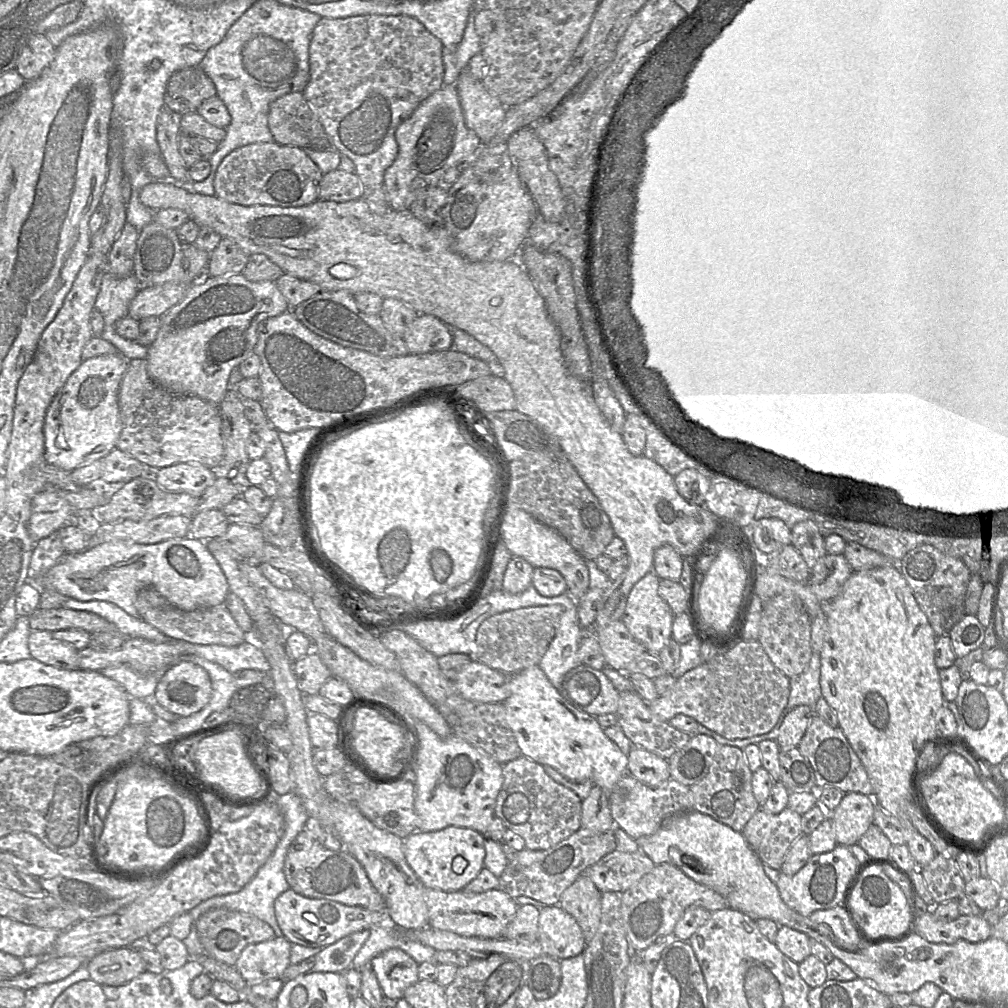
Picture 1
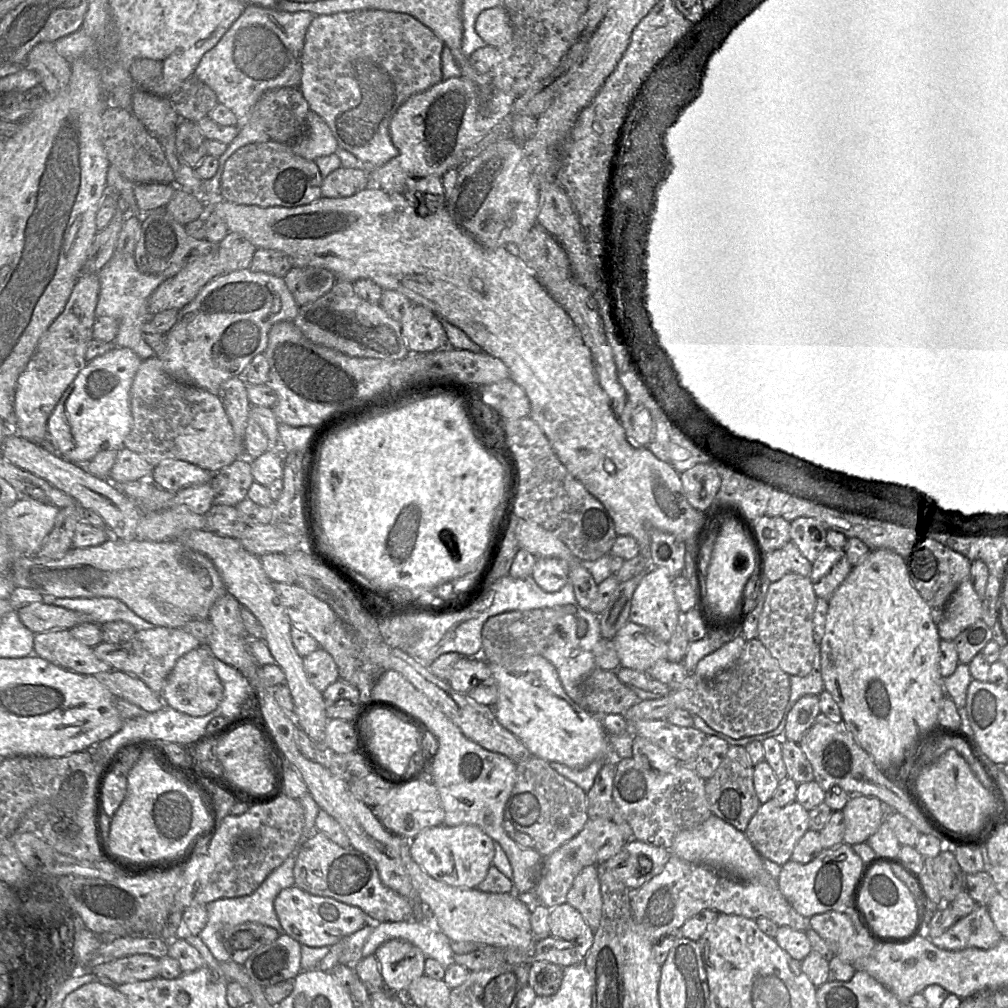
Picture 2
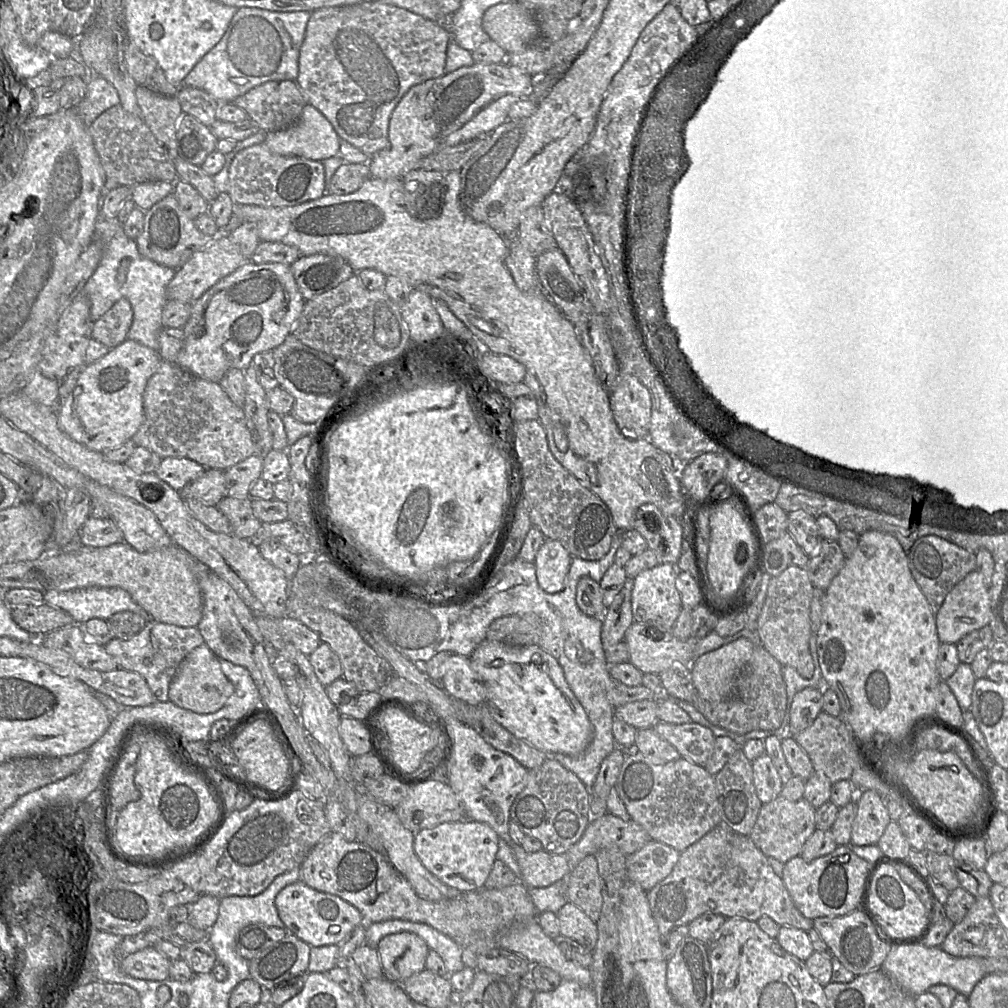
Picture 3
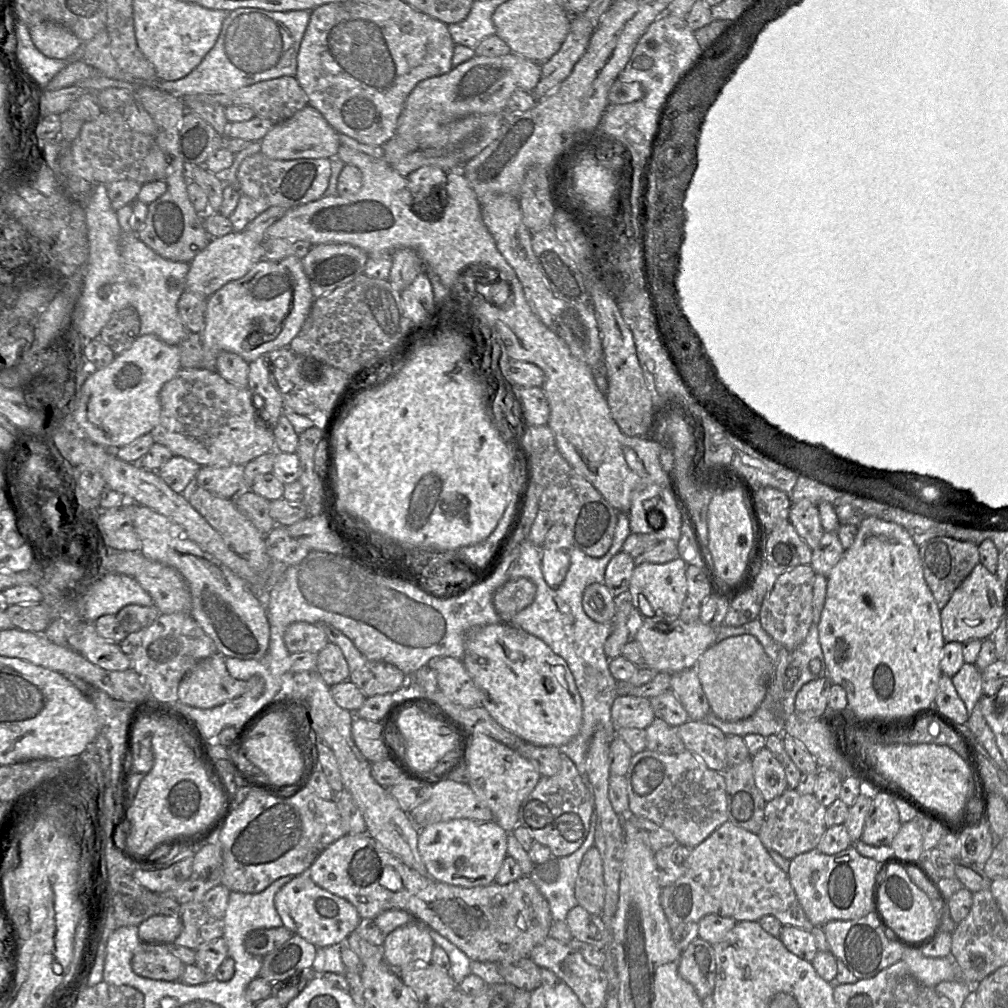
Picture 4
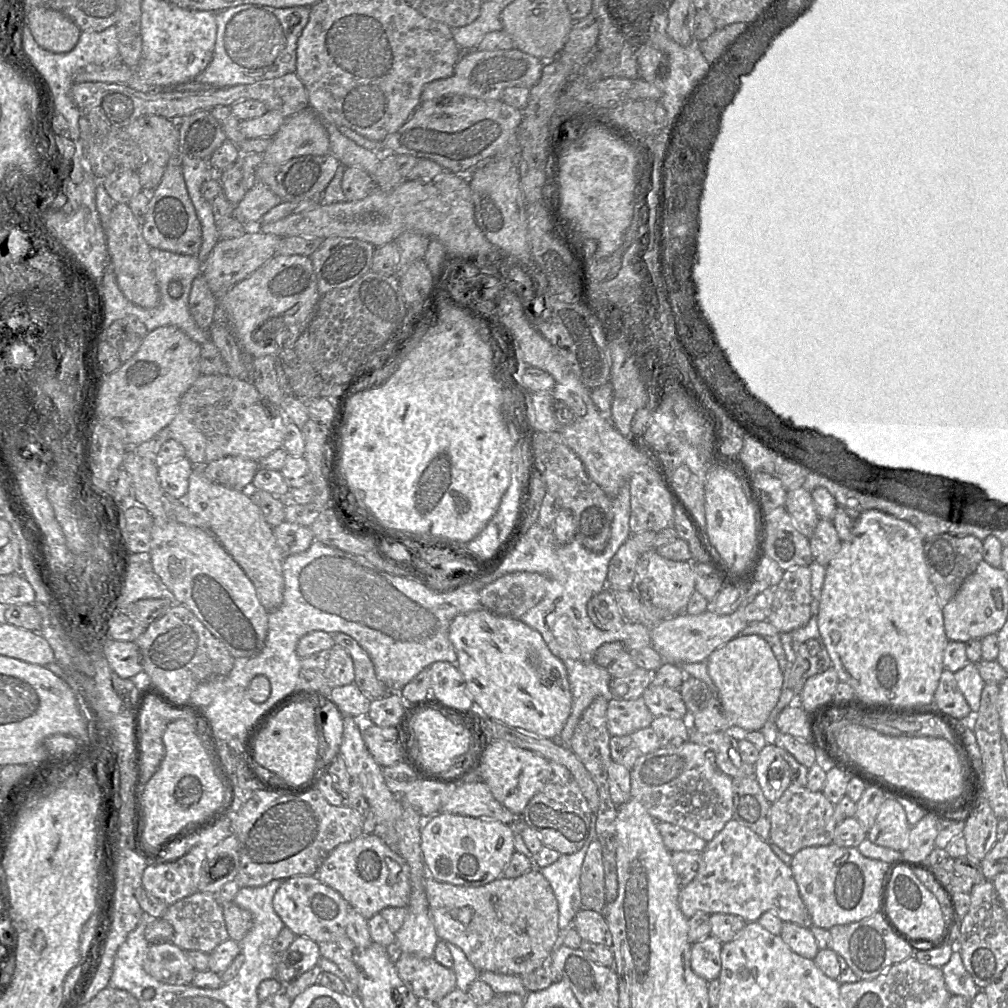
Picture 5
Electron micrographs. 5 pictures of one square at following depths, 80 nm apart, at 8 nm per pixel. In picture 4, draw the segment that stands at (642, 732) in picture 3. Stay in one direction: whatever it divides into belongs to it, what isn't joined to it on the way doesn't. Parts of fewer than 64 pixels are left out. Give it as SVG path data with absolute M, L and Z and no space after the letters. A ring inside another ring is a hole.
M655 718L646 730L646 750L666 755L677 755L684 752L685 746L678 735L677 727Z

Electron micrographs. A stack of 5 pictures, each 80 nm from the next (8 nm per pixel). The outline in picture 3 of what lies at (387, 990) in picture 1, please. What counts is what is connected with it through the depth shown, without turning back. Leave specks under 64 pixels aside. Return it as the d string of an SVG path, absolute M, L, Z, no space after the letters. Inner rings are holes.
M411 932L387 935L376 949L384 976L400 984L425 968L430 951L426 942Z

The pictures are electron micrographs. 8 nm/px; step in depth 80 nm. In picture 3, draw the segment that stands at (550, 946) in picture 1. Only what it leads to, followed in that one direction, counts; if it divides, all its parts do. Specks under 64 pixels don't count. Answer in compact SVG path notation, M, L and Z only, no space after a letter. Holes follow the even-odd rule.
M567 902L557 913L560 935L577 941L592 951L598 940L597 924L578 906Z

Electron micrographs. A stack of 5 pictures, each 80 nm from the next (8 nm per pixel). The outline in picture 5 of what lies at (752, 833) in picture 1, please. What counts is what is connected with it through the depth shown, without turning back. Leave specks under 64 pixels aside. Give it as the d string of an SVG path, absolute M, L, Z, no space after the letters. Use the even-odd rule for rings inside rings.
M791 783L781 798L771 804L769 844L776 844L792 856L807 847L832 844L837 826L834 806L822 792L812 792L807 787Z

